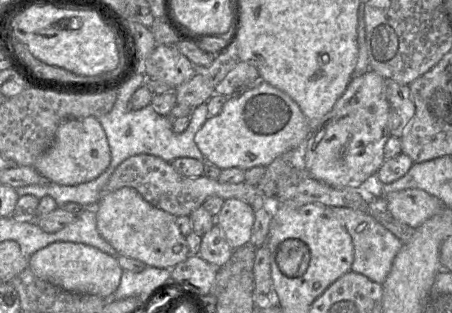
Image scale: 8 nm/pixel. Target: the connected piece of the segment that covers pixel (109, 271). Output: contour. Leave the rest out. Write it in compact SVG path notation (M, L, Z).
M56 241L38 250L28 267L42 280L73 293L112 297L119 287L123 269L113 256L83 243Z

